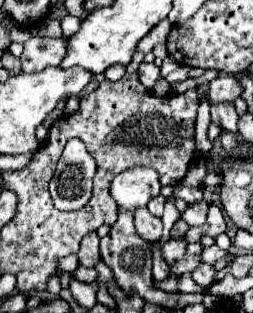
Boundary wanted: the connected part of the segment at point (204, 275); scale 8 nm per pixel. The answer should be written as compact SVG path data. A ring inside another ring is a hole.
M201 263L201 265L191 273L193 281L195 281L197 285L201 285L201 287L207 287L207 285L213 281L213 275L215 275L213 267L211 267L211 265L205 265L205 263Z

